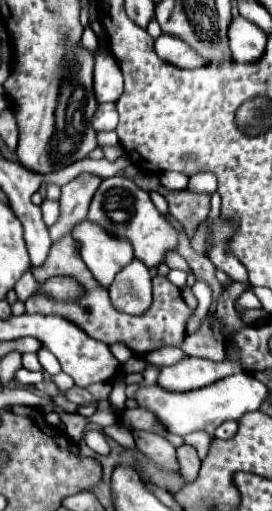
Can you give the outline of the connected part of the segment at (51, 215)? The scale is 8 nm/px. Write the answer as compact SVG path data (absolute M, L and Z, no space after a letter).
M45 199L43 201L43 221L47 227L51 227L53 223L57 223L59 219L59 201L51 201L51 199Z

